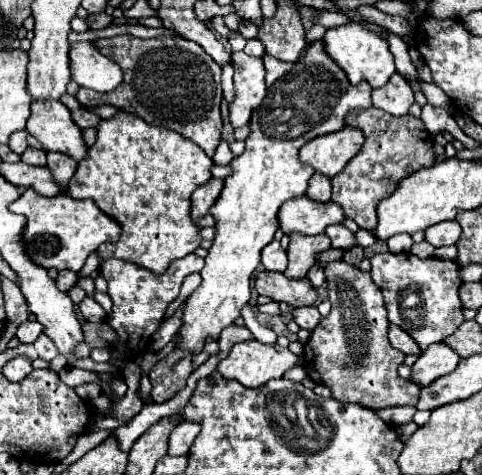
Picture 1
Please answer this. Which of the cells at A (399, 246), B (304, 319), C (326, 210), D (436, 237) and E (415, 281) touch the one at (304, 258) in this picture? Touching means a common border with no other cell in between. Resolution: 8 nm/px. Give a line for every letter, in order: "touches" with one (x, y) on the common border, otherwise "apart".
A: apart
B: apart
C: touches (306, 234)
D: apart
E: apart

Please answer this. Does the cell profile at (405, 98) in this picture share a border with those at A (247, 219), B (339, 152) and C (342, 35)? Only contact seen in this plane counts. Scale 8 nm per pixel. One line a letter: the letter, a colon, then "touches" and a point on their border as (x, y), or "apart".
A: touches (371, 97)
B: apart
C: touches (386, 82)

